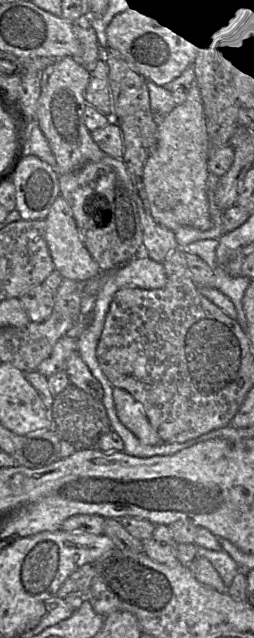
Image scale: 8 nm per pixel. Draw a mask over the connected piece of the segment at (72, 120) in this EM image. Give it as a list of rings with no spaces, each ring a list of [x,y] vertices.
[[[65,56],[41,72],[41,94],[36,113],[36,123],[46,137],[58,166],[64,174],[79,169],[89,162],[96,162],[106,154],[95,143],[84,123],[85,88],[90,71],[72,56]]]

